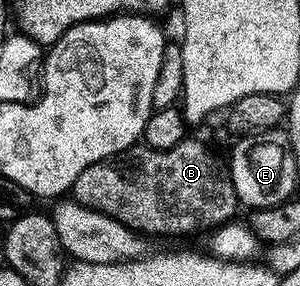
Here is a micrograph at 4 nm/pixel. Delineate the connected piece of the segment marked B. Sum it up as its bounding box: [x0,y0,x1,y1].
[74,138,241,238]

